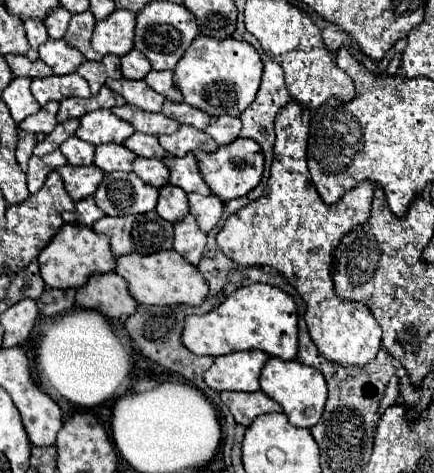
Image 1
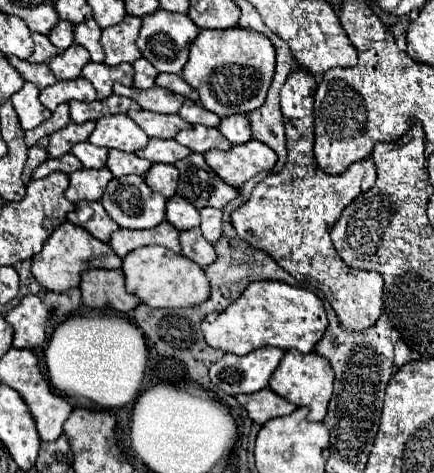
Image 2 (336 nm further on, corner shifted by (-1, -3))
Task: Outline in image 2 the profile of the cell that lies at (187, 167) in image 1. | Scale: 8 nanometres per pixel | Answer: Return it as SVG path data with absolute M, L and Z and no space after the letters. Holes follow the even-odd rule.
M189 154L187 158L175 162L179 170L177 194L187 198L197 210L213 206L223 210L229 200L237 198L239 190L225 184L205 162L203 154Z

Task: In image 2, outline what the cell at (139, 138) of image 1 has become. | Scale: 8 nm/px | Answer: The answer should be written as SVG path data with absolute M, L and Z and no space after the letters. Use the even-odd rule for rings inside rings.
M151 138L149 144L147 144L145 148L141 148L141 150L137 150L135 154L141 156L141 158L151 160L153 164L157 164L157 162L175 164L177 160L187 158L191 152L189 152L185 146L181 146L179 142L175 142L175 140L159 140L159 138Z

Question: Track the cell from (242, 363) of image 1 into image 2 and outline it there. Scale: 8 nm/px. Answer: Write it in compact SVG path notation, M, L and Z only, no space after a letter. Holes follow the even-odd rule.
M259 348L247 356L225 354L211 370L211 382L225 394L251 394L267 386L285 352L279 348Z

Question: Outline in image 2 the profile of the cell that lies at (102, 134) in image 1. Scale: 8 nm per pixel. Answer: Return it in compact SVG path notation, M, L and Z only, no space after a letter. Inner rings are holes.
M111 114L97 120L89 142L103 148L117 148L123 152L135 152L147 146L149 136L127 116L127 114Z

